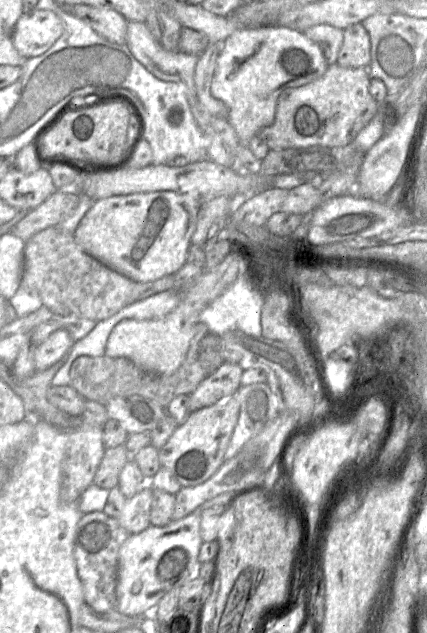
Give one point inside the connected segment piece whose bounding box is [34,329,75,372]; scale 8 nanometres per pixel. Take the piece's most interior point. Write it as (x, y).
(59, 343)

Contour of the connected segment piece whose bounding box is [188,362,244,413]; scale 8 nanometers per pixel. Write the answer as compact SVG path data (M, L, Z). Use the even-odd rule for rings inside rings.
M223 362L189 395L190 413L211 406L226 396L234 395L241 386L243 371L236 363Z

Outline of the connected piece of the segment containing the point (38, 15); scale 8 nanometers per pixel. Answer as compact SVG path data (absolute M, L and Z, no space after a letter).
M27 11L14 27L12 42L21 56L36 57L50 49L63 31L63 22L53 11Z

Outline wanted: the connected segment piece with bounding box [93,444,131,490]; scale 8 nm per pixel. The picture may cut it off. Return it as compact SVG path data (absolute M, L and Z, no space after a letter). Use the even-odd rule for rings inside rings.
M125 444L105 449L93 483L100 488L108 490L116 487L120 473L130 458L131 454L128 452Z

